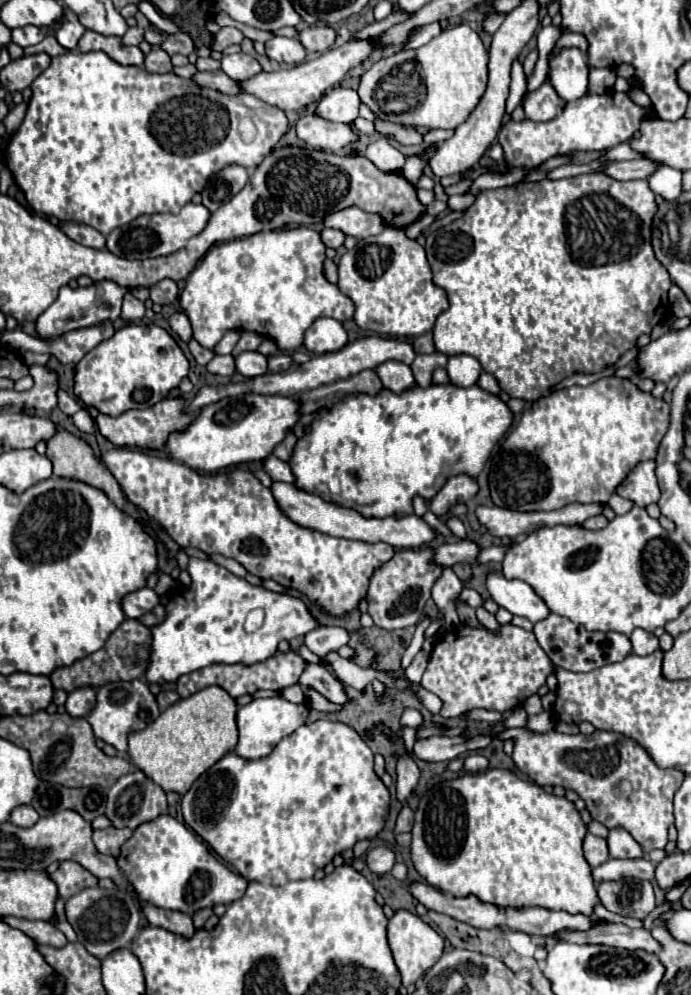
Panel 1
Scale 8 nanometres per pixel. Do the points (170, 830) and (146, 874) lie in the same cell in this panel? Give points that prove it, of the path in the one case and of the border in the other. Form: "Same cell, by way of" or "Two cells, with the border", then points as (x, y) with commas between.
Same cell, by way of (181, 848), (178, 861), (162, 860)

